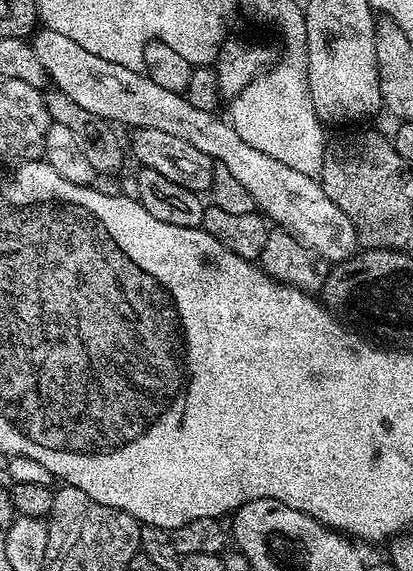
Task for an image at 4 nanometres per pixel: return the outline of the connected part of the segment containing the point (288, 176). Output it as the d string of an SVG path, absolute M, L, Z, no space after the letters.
M40 29L31 36L30 42L34 53L38 53L38 61L42 61L42 69L51 86L66 93L66 97L82 105L82 109L94 113L94 117L107 119L121 128L162 129L162 133L182 137L182 141L209 155L219 166L230 169L235 179L249 191L250 197L254 197L257 208L277 228L296 236L321 259L335 265L356 254L356 227L350 217L326 197L319 182L311 175L298 173L298 169L290 169L290 165L282 165L282 161L274 161L274 157L266 157L266 153L258 153L252 145L246 145L227 118L219 119L216 111L190 105L183 93L154 85L146 73L86 53L86 49L63 33Z

